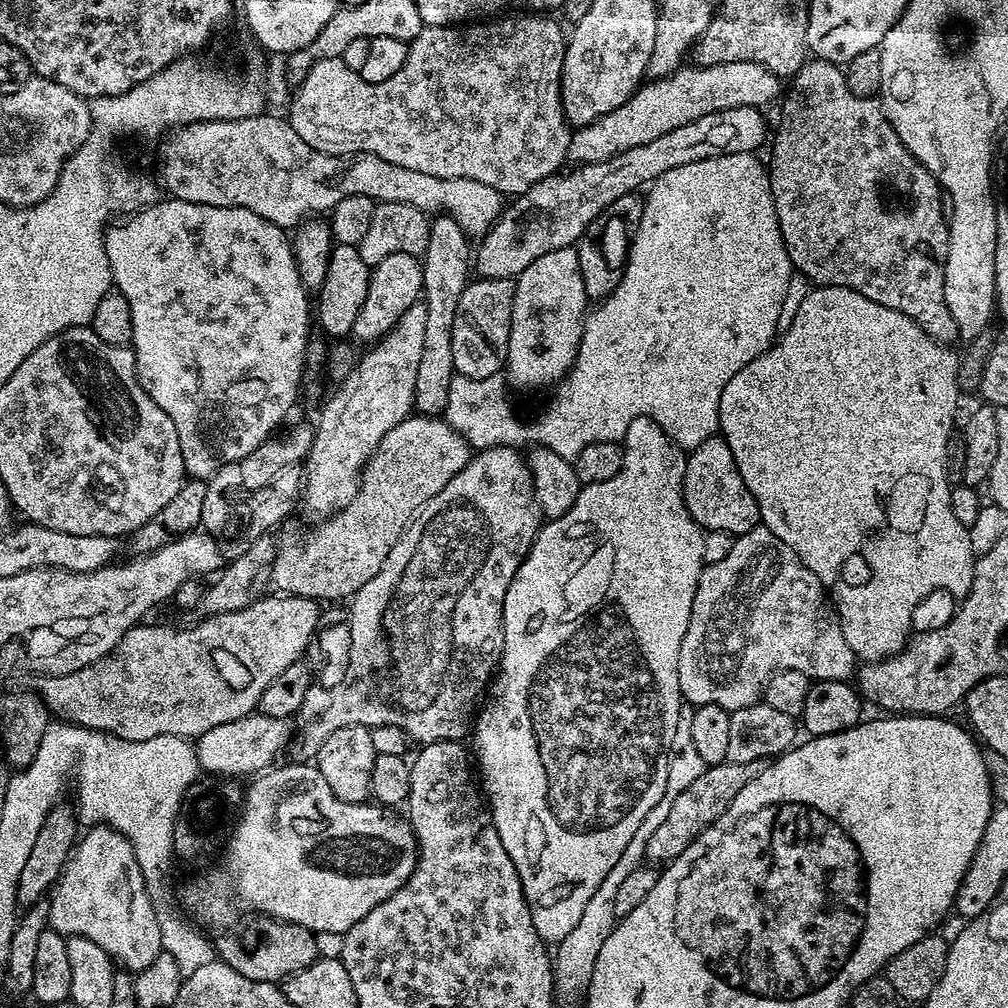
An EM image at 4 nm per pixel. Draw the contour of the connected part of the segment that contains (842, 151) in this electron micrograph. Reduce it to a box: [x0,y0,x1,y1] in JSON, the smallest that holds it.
[768,59,960,346]

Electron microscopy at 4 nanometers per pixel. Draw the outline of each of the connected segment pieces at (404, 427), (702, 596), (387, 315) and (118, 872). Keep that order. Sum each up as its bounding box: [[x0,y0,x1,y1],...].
[[270,414,469,602],[678,526,858,714],[351,254,424,346],[48,826,162,974]]

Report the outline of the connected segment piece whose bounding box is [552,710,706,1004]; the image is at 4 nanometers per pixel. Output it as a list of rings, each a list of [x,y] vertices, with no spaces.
[[[684,710],[678,718],[678,726],[674,726],[674,738],[670,738],[668,747],[664,797],[658,802],[658,806],[650,809],[650,814],[646,814],[646,818],[642,818],[642,823],[638,826],[638,830],[634,830],[634,835],[630,838],[630,843],[626,845],[626,850],[622,850],[622,858],[618,858],[618,862],[614,862],[614,867],[610,869],[610,874],[602,878],[602,886],[598,886],[598,890],[590,894],[590,902],[586,902],[586,910],[582,910],[582,918],[578,918],[578,926],[574,926],[574,930],[570,930],[570,934],[566,934],[566,938],[562,938],[560,943],[555,945],[552,961],[554,992],[559,999],[561,996],[568,1004],[576,1004],[579,1000],[581,1003],[588,995],[588,983],[594,974],[594,962],[598,962],[598,950],[602,950],[606,938],[610,938],[613,928],[618,923],[618,917],[614,914],[614,897],[619,884],[645,863],[646,842],[650,842],[650,837],[667,818],[670,806],[674,806],[674,798],[678,798],[678,794],[682,794],[682,790],[686,790],[690,782],[694,782],[704,773],[706,766],[697,748],[694,747],[690,735],[691,721],[692,712]]]

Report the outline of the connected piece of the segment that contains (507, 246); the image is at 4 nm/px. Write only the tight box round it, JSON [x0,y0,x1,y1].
[474,107,766,280]

